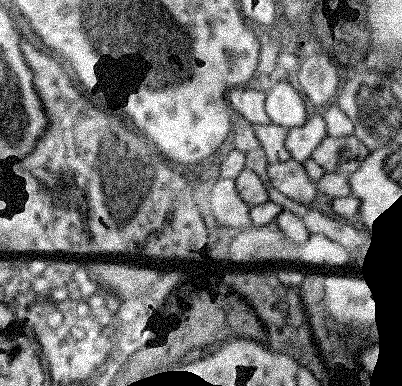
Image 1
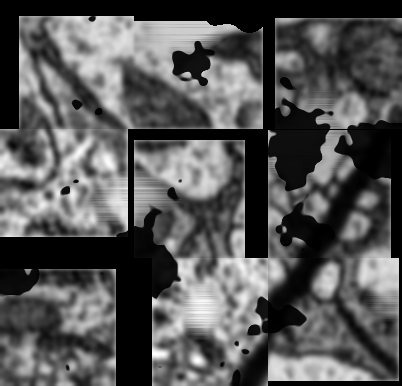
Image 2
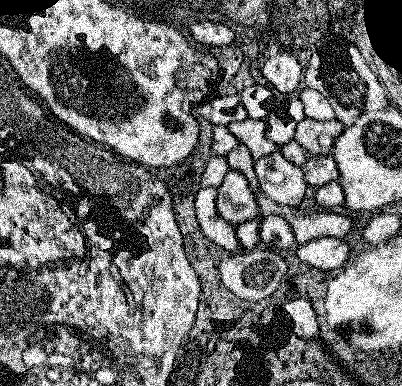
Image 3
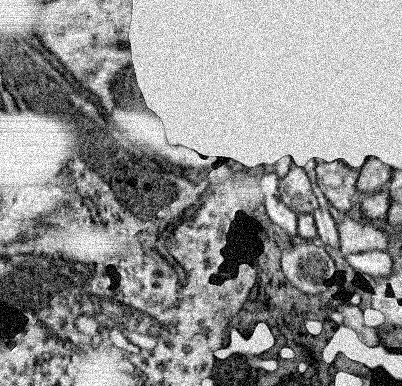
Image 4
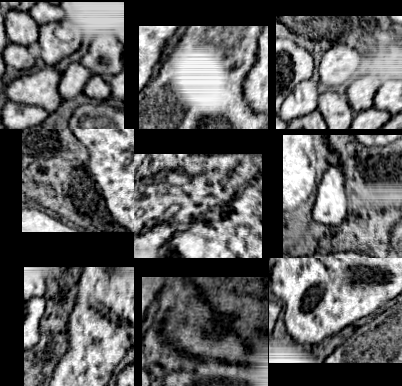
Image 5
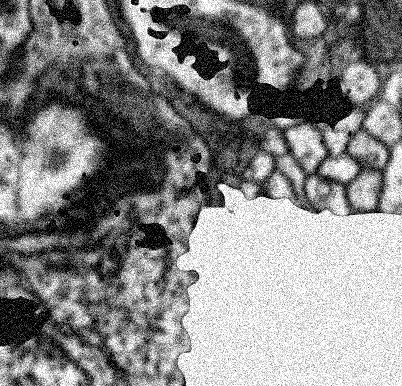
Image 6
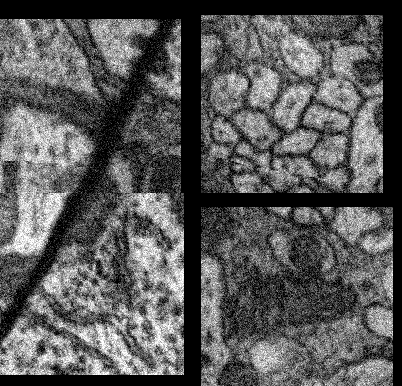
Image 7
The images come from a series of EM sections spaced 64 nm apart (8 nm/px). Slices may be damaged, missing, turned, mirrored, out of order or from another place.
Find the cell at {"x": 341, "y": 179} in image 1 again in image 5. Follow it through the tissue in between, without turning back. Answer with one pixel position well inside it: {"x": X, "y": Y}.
{"x": 21, "y": 30}

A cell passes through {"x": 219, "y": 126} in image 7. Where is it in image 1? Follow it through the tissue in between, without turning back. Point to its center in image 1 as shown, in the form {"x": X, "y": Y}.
{"x": 246, "y": 141}

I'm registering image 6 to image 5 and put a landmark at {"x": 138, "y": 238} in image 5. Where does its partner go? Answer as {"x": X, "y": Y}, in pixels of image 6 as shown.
{"x": 113, "y": 369}

